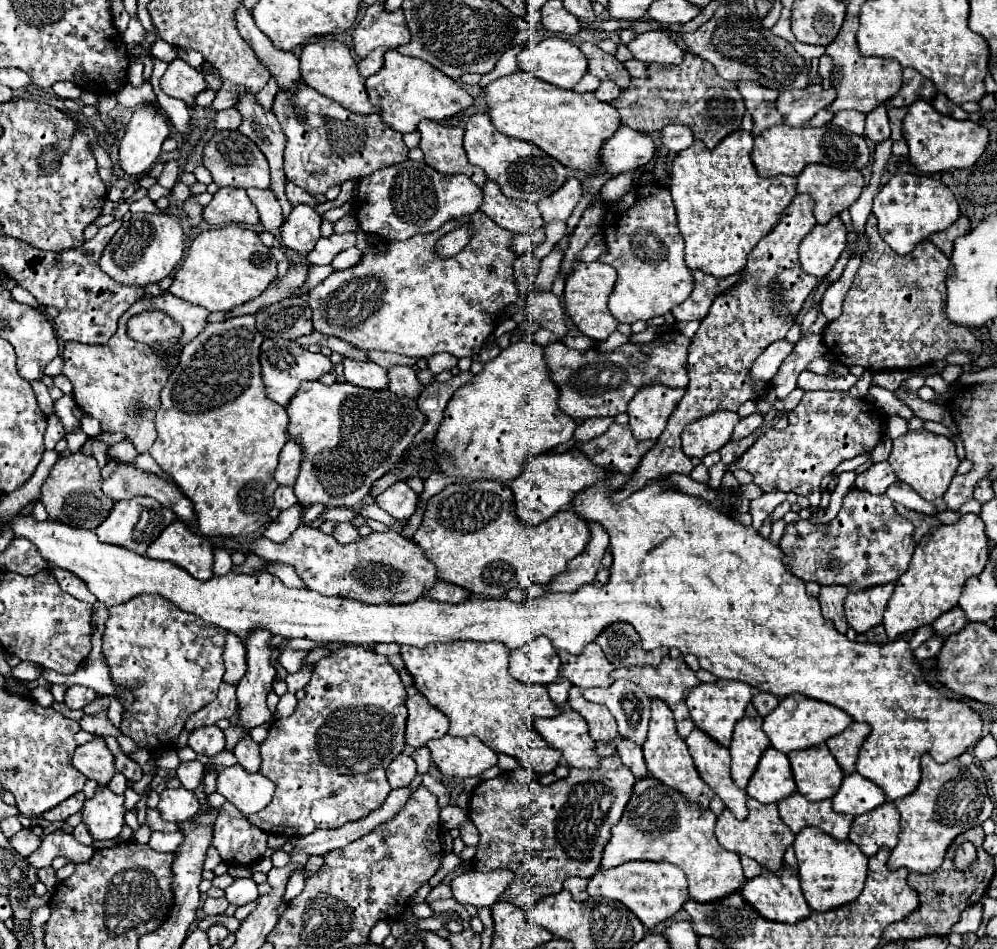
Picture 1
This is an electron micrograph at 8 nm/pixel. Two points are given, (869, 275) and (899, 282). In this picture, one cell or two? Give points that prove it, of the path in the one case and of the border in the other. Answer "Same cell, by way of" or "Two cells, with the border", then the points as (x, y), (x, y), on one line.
Same cell, by way of (882, 275)

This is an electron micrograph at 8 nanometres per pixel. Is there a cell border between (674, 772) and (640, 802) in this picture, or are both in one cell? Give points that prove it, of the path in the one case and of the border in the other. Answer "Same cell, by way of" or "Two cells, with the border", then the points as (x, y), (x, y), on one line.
Two cells, with the border (649, 775), (661, 780), (668, 787), (675, 788), (676, 791), (681, 792), (686, 801), (697, 803), (704, 809), (709, 807)

